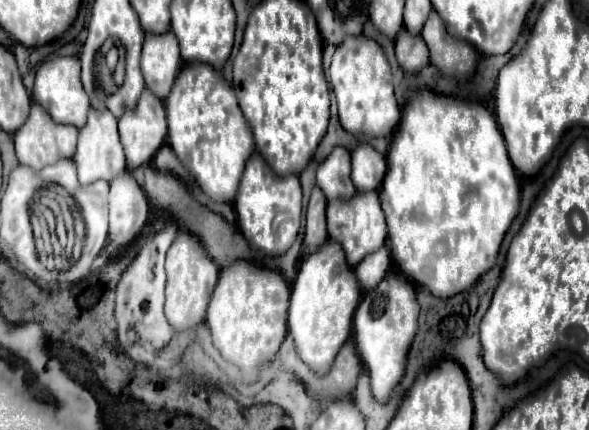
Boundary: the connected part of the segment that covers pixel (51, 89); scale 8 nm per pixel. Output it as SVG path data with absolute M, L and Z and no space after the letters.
M57 56L53 60L47 60L39 66L35 74L35 88L33 88L33 100L49 112L51 120L57 124L73 124L75 128L83 128L89 112L89 96L83 90L81 84L81 64L75 56Z

